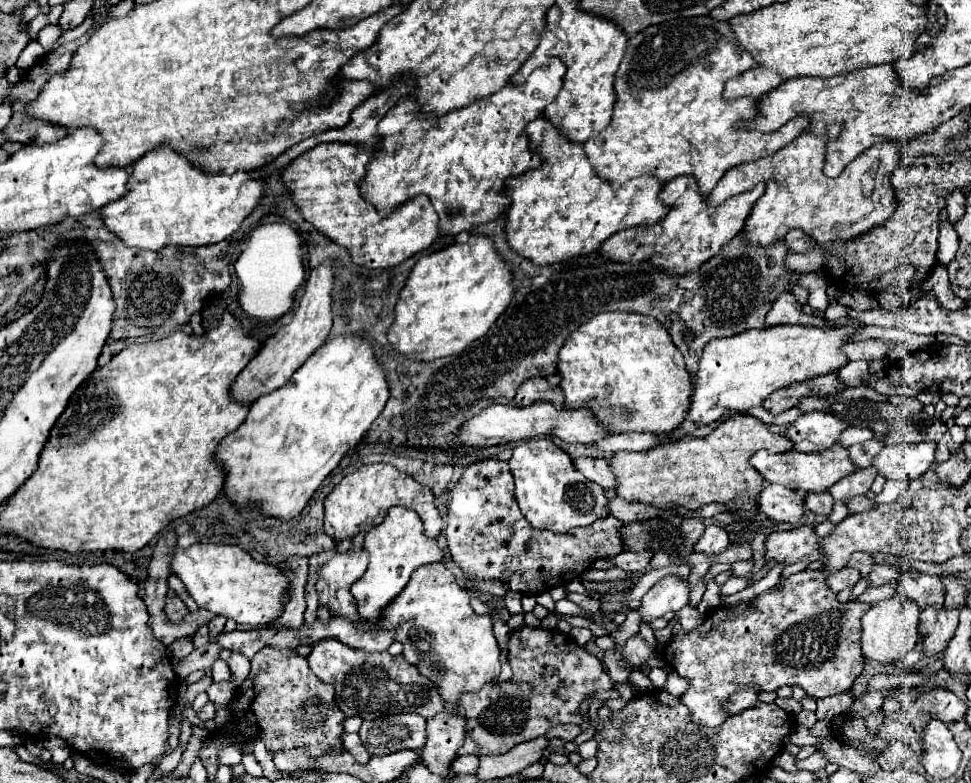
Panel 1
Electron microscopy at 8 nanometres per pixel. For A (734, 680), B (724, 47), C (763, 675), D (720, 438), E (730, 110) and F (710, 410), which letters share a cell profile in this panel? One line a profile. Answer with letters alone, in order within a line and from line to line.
A C
B E
D
F

